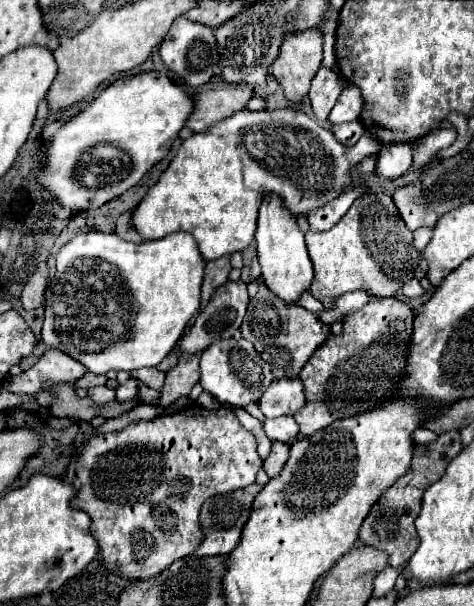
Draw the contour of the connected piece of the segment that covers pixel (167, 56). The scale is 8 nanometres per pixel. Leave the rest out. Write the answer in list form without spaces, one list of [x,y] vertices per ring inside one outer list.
[[[186,17],[176,19],[176,23],[170,27],[164,43],[160,45],[160,57],[166,63],[166,67],[178,75],[178,79],[182,83],[186,83],[190,87],[200,87],[200,85],[208,83],[214,77],[214,71],[220,63],[214,29],[204,27],[200,23],[192,23]]]

